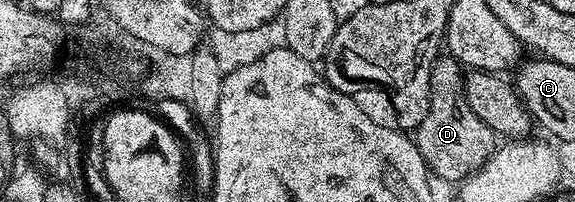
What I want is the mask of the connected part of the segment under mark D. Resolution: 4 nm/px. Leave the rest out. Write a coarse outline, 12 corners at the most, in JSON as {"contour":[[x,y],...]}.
{"contour":[[438,57],[416,132],[435,180],[458,185],[496,150],[461,63]]}

